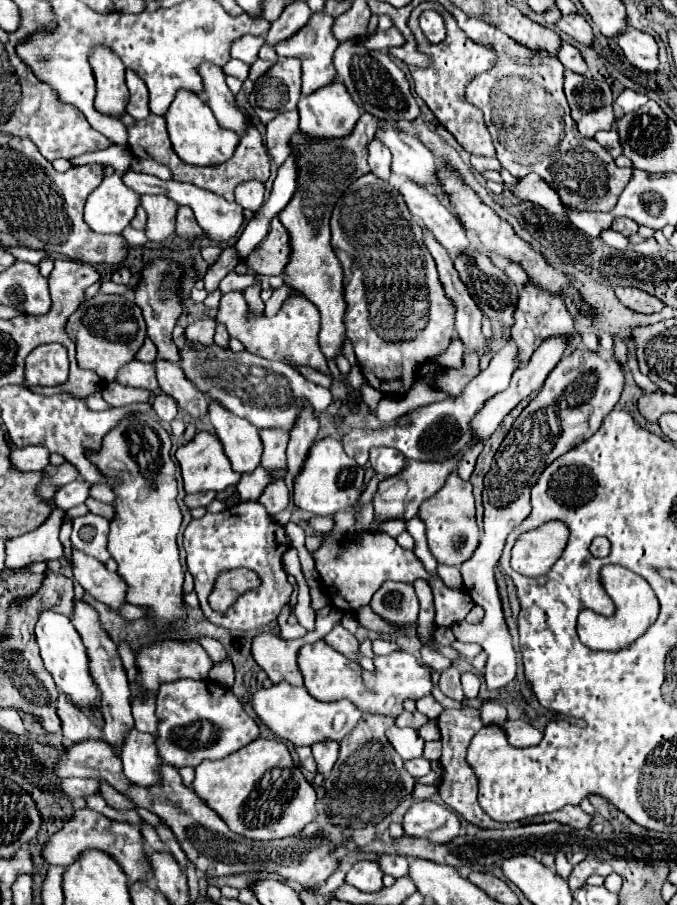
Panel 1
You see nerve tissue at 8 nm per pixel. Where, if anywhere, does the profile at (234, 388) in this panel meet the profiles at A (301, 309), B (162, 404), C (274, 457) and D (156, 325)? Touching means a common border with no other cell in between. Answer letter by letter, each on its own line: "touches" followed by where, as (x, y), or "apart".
A: touches (270, 358)
B: apart
C: touches (273, 428)
D: touches (180, 352)

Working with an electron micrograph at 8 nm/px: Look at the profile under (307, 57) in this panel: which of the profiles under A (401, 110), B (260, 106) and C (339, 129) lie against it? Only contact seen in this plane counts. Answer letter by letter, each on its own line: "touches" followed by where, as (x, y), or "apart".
A: touches (332, 61)
B: touches (300, 69)
C: touches (319, 87)

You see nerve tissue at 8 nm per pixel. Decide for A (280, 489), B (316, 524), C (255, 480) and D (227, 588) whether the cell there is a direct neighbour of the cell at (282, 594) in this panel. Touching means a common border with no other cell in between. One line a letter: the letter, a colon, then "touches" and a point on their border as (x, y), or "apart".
A: touches (265, 508)
B: apart
C: touches (248, 501)
D: touches (240, 595)

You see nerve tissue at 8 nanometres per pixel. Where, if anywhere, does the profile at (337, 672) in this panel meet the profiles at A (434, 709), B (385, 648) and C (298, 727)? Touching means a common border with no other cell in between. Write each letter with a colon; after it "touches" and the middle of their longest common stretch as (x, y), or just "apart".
A: touches (422, 697)
B: touches (389, 653)
C: touches (333, 700)

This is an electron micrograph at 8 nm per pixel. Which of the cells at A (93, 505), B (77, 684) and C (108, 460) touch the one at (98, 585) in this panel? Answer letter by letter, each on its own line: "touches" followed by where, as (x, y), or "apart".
A: apart
B: apart
C: touches (125, 583)

